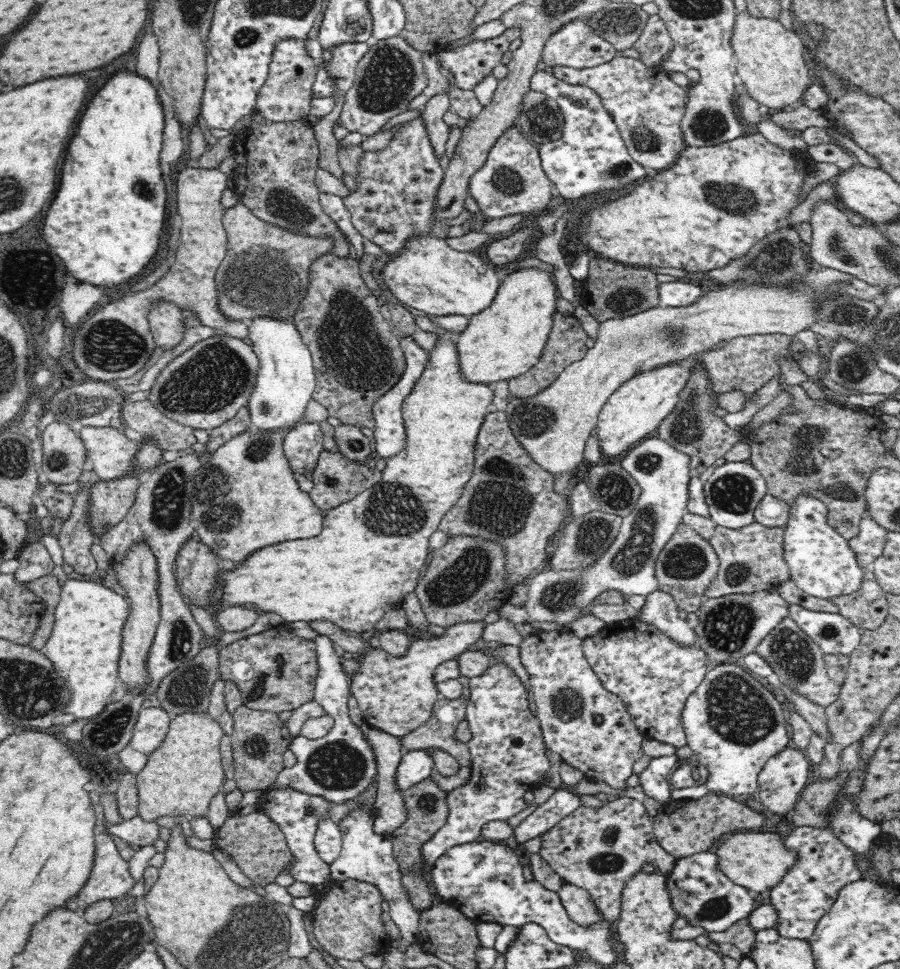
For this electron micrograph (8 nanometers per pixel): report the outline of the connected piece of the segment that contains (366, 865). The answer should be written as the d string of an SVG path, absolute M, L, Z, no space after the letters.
M373 808L354 809L342 819L339 825L342 835L341 852L338 858L329 865L330 881L354 879L374 885L388 902L389 914L397 925L400 935L404 941L412 944L419 934L420 910L416 910L411 901L411 894L408 894L404 888L399 862L392 855L393 844L390 842L390 837L376 834L373 831L373 824Z

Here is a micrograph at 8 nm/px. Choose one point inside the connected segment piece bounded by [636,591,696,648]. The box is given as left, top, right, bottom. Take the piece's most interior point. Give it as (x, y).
(659, 609)

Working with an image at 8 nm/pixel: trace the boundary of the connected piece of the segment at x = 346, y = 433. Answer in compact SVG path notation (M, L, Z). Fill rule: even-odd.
M341 424L334 428L333 439L338 452L351 461L363 461L372 452L372 440L366 437L360 428Z

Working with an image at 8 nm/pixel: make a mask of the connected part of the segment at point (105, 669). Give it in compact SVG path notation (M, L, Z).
M68 580L62 587L60 602L54 609L54 625L51 635L41 654L52 663L53 670L68 685L68 702L62 708L62 714L74 715L74 720L91 720L100 714L108 704L108 697L116 688L116 678L119 676L118 660L121 654L122 628L128 616L126 600L106 586L96 582Z

